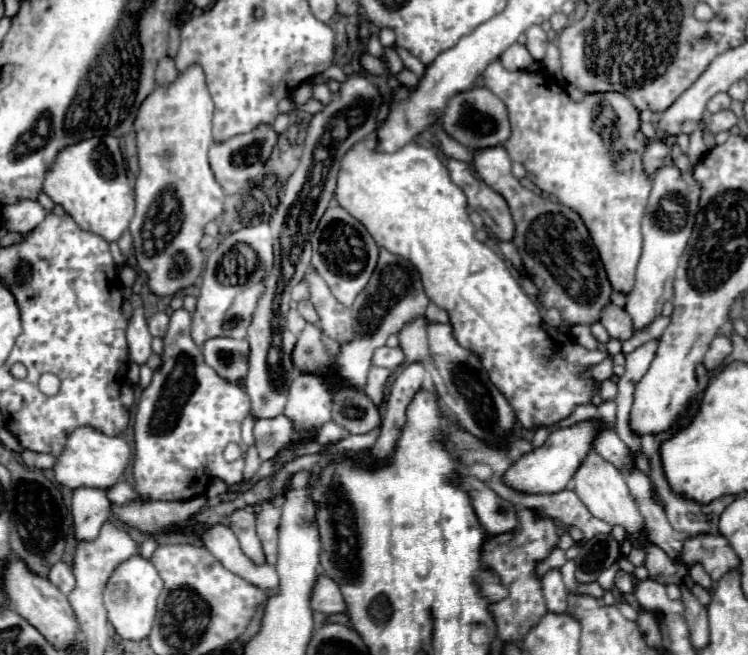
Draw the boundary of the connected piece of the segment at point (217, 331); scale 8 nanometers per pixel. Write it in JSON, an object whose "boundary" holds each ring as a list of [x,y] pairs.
{"boundary":[[[266,223],[256,225],[256,227],[244,227],[232,235],[228,235],[216,251],[212,251],[208,255],[206,261],[206,271],[202,277],[202,287],[200,287],[200,297],[196,303],[196,311],[192,315],[192,339],[196,345],[204,345],[208,339],[212,337],[232,337],[232,339],[244,339],[246,337],[246,329],[250,325],[256,301],[264,289],[262,279],[268,275],[268,271],[272,269],[272,233],[270,227]]]}

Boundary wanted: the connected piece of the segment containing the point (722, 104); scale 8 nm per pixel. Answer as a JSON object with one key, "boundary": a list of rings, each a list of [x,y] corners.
{"boundary":[[[716,93],[716,95],[708,101],[706,109],[708,109],[710,113],[718,113],[718,111],[722,111],[722,109],[730,109],[730,103],[732,103],[732,99],[728,97],[728,93]]]}

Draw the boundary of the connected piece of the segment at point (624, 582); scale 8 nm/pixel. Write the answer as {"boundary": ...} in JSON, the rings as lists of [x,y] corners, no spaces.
{"boundary":[[[618,571],[618,575],[616,575],[616,585],[618,585],[618,589],[620,591],[630,591],[630,593],[634,593],[636,591],[636,587],[634,587],[634,583],[632,583],[632,579],[630,579],[630,575],[628,573],[624,573],[624,571]]]}

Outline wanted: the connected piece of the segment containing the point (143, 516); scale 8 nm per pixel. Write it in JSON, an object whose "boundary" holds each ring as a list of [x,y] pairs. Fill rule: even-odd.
{"boundary":[[[196,495],[186,501],[148,501],[130,503],[126,507],[114,505],[114,515],[146,533],[162,533],[172,525],[190,525],[192,515],[198,513],[207,502],[206,495]]]}

